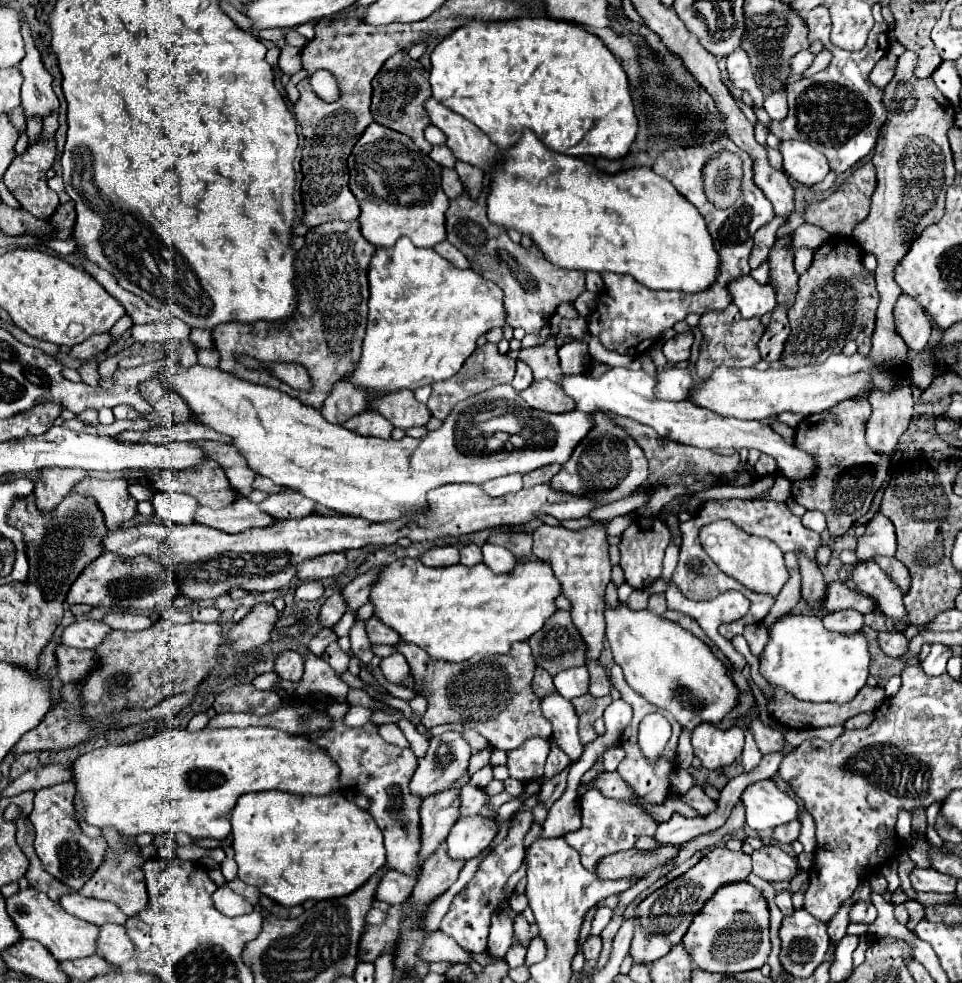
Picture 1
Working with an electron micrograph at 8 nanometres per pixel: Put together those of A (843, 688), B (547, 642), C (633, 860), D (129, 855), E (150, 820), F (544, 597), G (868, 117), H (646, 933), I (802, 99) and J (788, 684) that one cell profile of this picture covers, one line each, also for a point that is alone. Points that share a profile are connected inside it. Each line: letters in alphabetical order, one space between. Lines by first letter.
A J
B
C
D
E
F
G I
H

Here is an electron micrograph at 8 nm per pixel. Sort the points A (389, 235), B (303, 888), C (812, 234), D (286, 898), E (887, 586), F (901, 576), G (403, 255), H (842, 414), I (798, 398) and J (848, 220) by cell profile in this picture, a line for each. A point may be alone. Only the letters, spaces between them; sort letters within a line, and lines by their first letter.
A
B D
C
E
F
G
H
I
J

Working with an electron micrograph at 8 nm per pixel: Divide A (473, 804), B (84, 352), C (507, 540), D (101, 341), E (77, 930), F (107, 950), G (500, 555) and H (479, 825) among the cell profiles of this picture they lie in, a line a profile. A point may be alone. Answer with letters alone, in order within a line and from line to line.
A
B D
C
E
F
G
H

